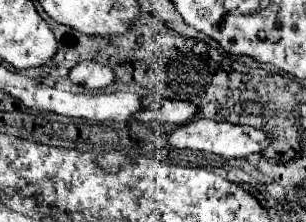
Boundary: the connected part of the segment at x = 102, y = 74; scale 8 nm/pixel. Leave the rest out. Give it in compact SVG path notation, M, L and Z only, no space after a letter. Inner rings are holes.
M82 61L70 71L70 79L76 85L84 85L88 89L102 89L108 87L116 77L110 65L98 61Z

